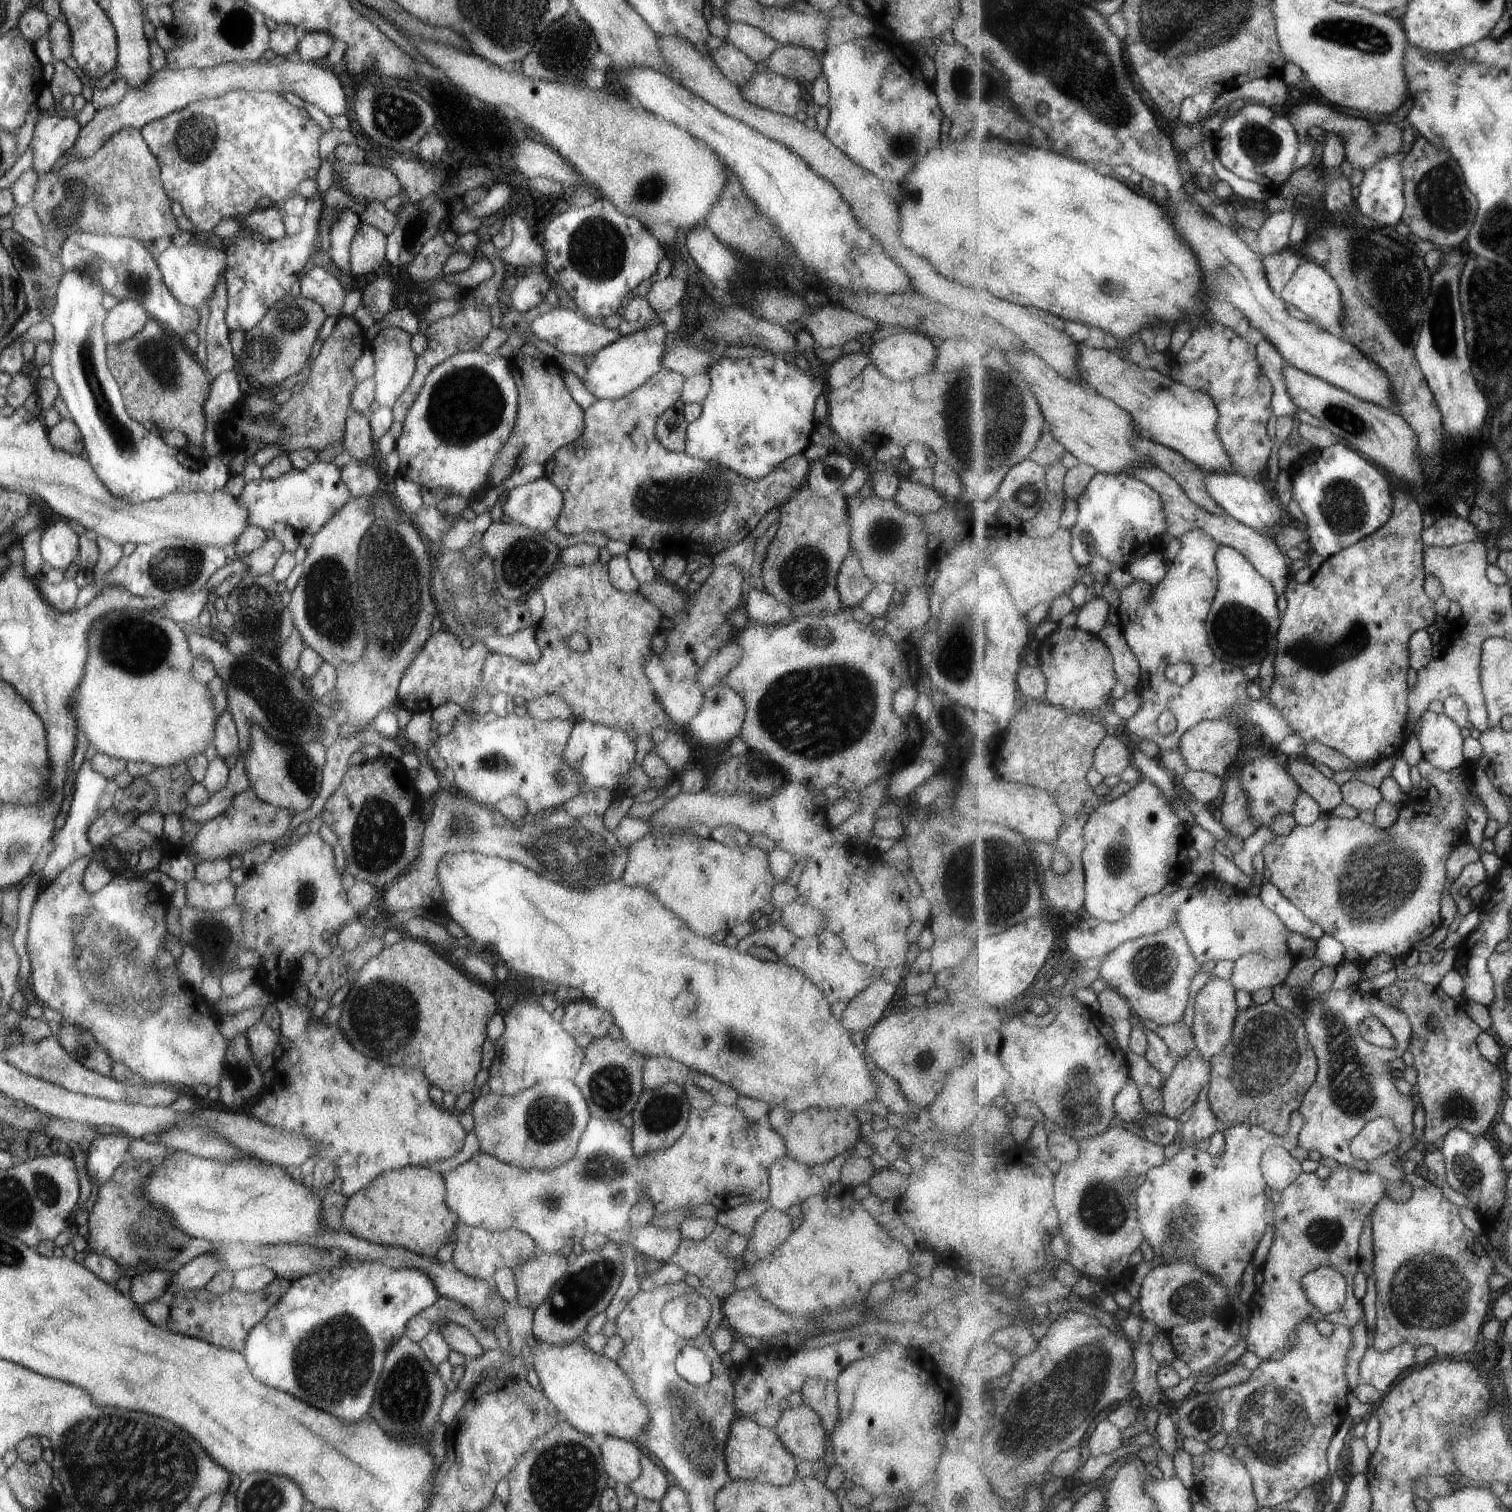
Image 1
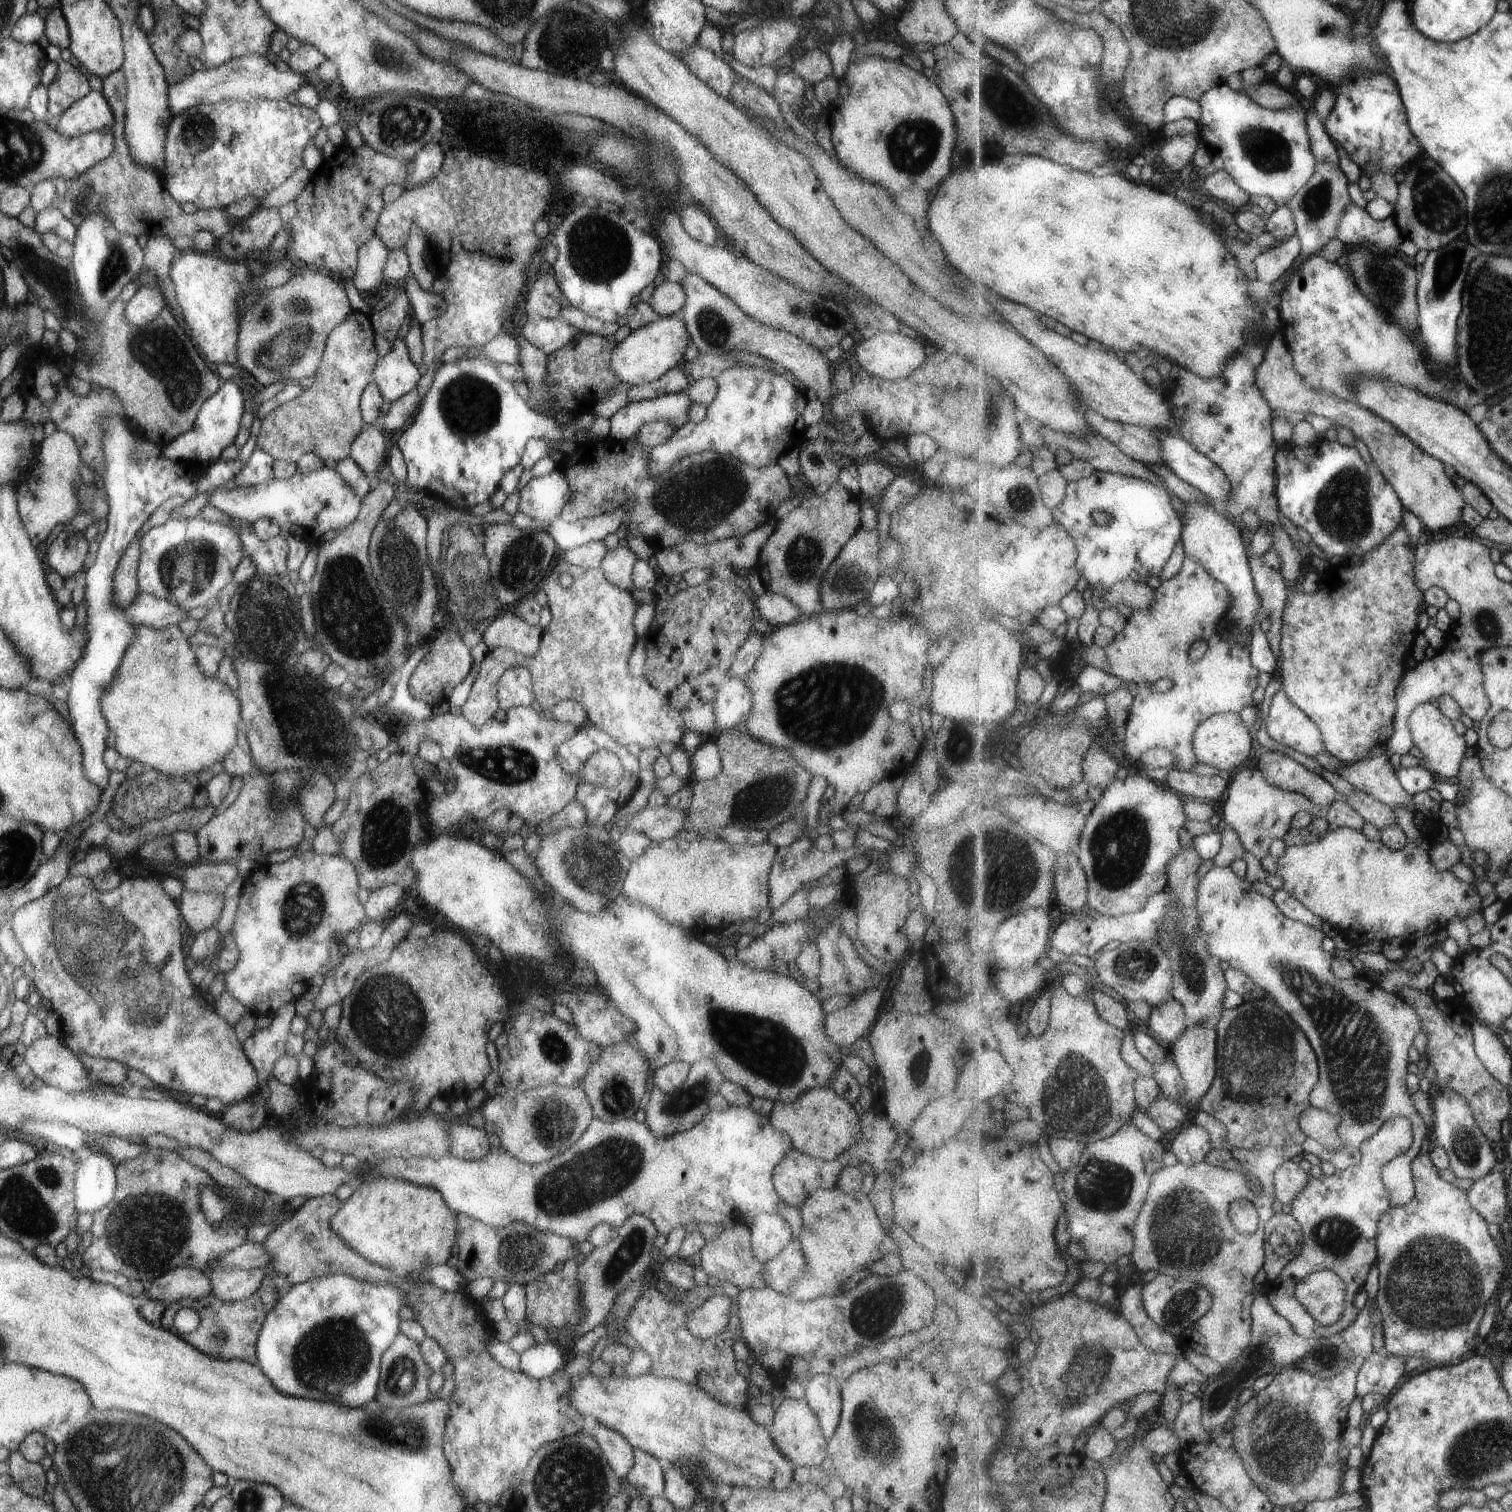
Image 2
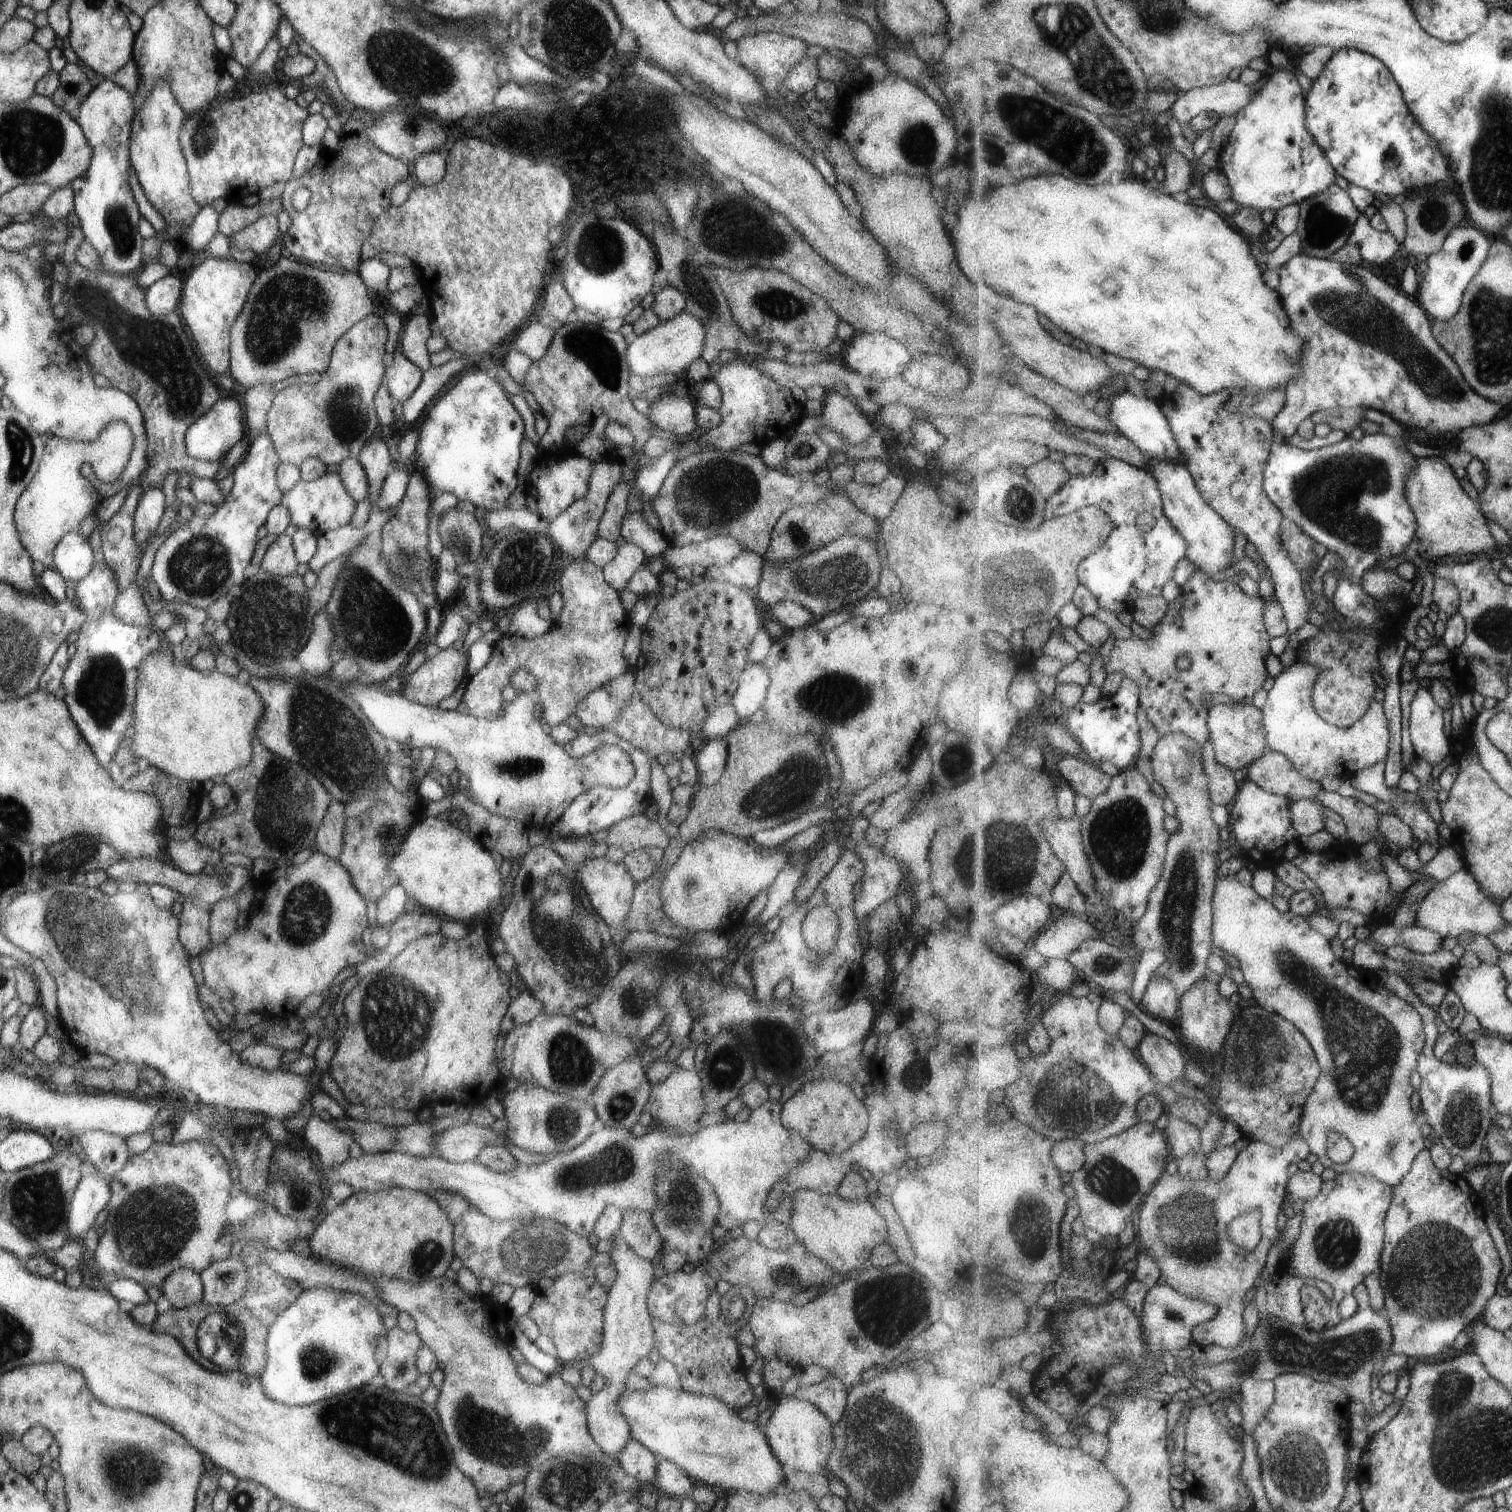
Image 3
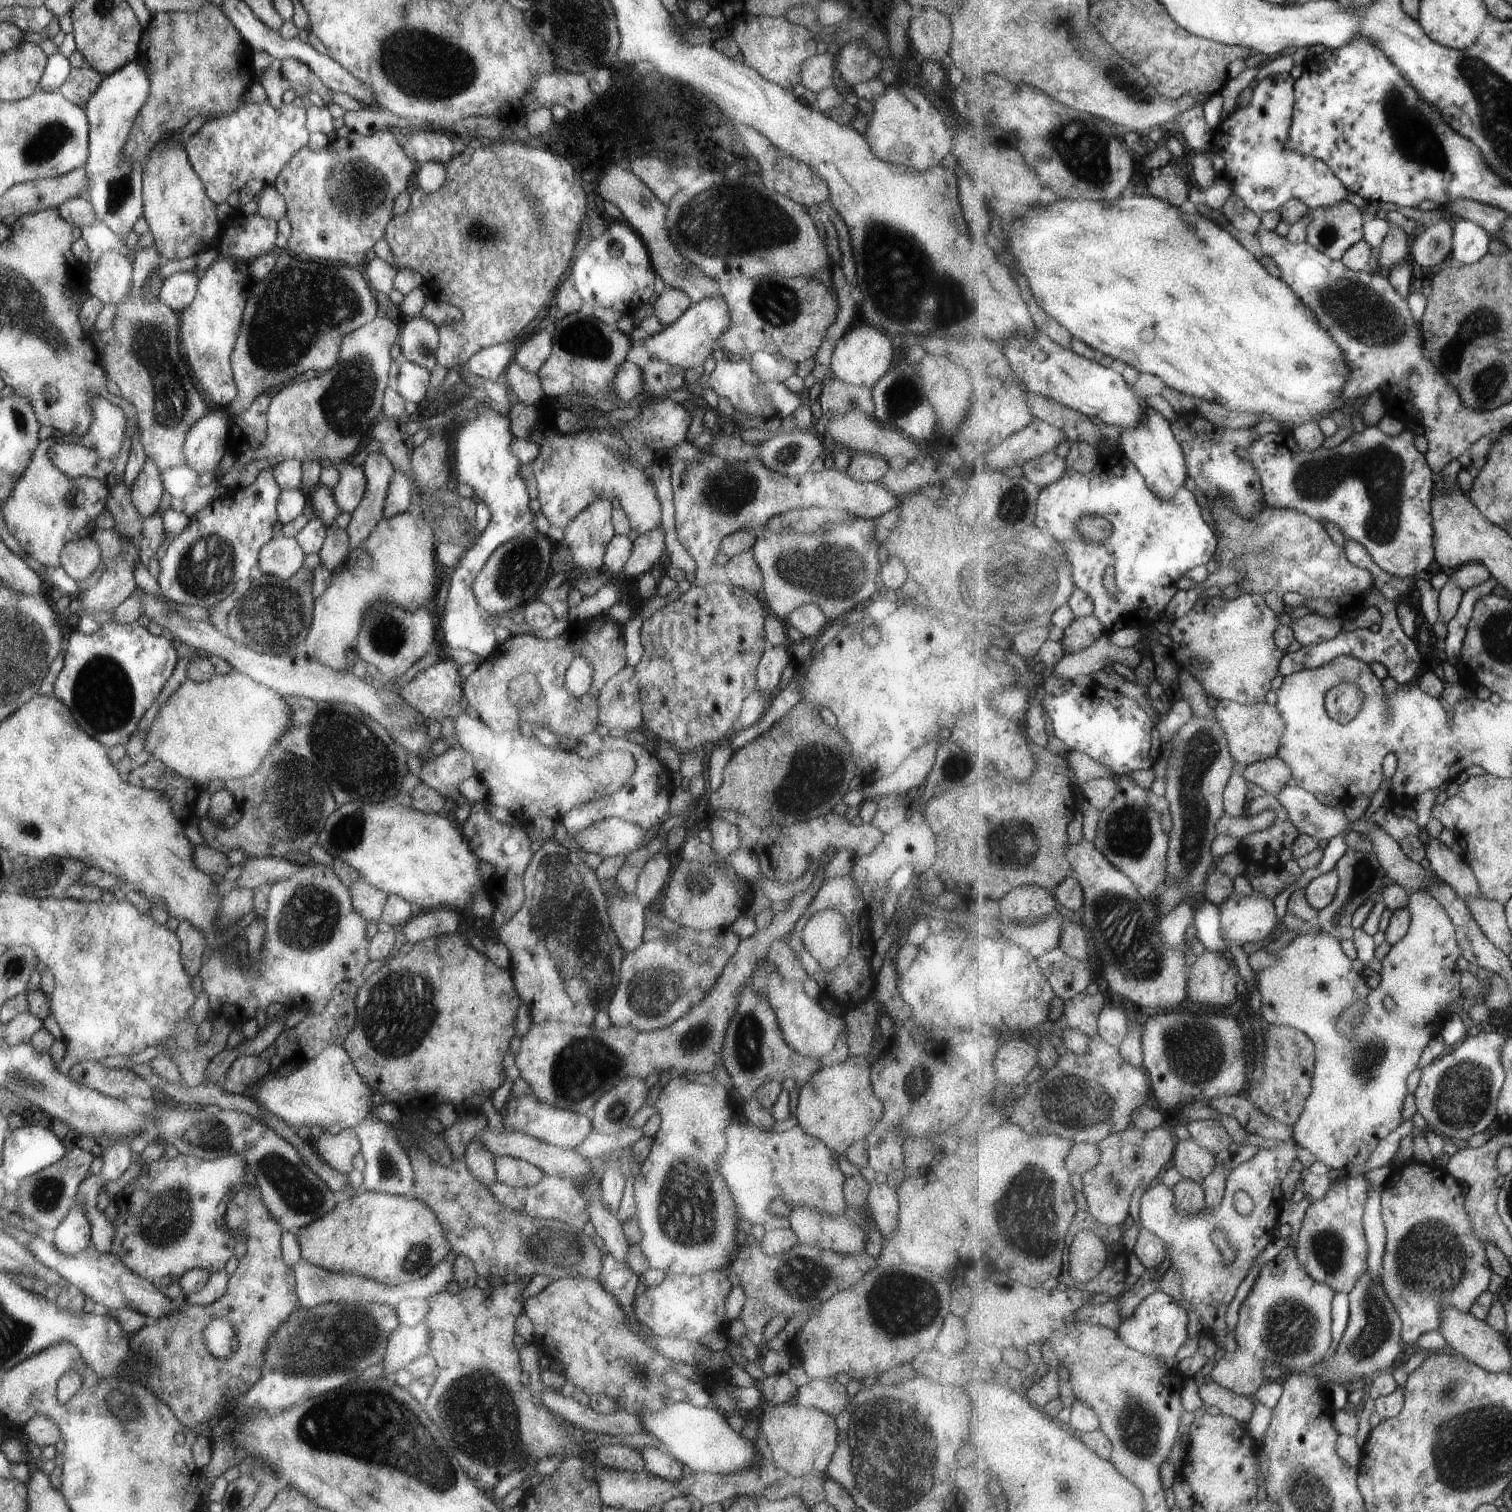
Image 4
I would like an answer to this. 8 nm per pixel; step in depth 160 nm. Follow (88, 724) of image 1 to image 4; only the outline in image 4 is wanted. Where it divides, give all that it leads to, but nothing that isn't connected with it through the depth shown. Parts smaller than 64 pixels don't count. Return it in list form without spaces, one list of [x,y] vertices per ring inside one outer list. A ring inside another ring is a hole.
[[[232,669],[225,674],[213,673],[209,680],[193,682],[185,678],[175,693],[153,718],[144,740],[151,758],[160,760],[169,770],[204,787],[211,780],[242,779],[255,772],[277,740],[290,727],[291,711],[287,701],[270,688],[257,684],[248,676]]]

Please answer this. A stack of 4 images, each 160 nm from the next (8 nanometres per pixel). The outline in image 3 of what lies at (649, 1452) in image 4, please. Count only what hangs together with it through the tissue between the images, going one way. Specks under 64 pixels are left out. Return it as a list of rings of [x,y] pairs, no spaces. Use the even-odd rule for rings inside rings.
[[[667,1460],[657,1461],[654,1486],[659,1493],[682,1500],[690,1497],[695,1485],[675,1464]]]

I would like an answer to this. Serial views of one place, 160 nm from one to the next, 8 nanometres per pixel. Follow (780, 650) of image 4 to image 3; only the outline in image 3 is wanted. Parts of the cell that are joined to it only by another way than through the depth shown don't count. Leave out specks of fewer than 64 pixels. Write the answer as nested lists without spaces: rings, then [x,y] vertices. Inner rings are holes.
[[[762,661],[746,666],[737,677],[737,688],[728,702],[742,722],[761,708],[770,678]]]

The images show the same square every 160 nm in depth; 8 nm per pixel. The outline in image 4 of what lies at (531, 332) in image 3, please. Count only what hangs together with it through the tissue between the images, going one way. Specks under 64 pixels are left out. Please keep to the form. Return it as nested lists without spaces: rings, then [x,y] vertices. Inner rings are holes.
[[[545,330],[535,332],[517,347],[512,361],[523,367],[528,373],[537,374],[538,368],[544,363],[552,349],[552,338]]]

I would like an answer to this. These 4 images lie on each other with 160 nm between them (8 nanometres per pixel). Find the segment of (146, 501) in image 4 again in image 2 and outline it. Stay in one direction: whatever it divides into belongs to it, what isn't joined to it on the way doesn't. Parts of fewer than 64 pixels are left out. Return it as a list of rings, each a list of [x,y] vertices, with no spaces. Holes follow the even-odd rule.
[[[133,538],[125,548],[121,560],[117,562],[113,578],[111,578],[111,586],[113,586],[113,602],[119,610],[124,610],[137,600],[135,596],[139,594],[137,591],[135,572],[137,571],[137,558],[139,558],[139,544],[137,538]]]

